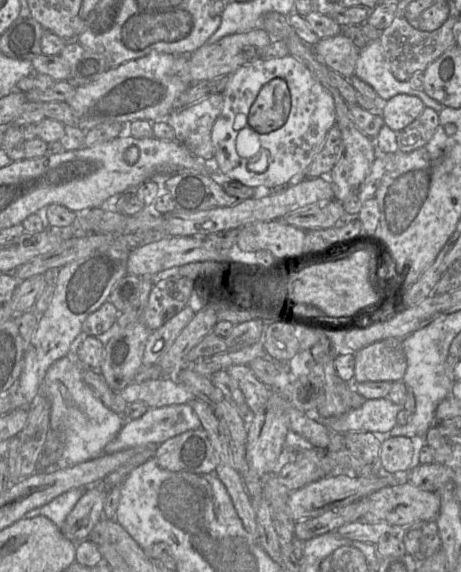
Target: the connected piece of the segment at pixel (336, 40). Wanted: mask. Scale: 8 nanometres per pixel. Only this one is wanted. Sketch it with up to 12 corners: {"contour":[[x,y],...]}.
{"contour":[[339,34],[314,45],[317,58],[349,78],[361,49]]}

